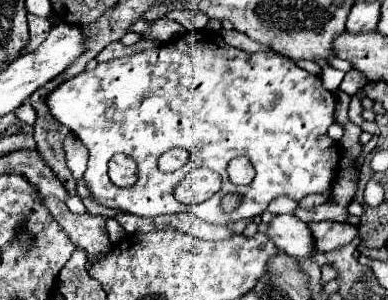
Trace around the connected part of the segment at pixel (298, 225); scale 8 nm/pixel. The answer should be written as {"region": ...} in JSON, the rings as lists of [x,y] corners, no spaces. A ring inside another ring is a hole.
{"region":[[[274,215],[274,219],[268,223],[266,235],[286,255],[302,259],[316,253],[308,225],[294,215]]]}

